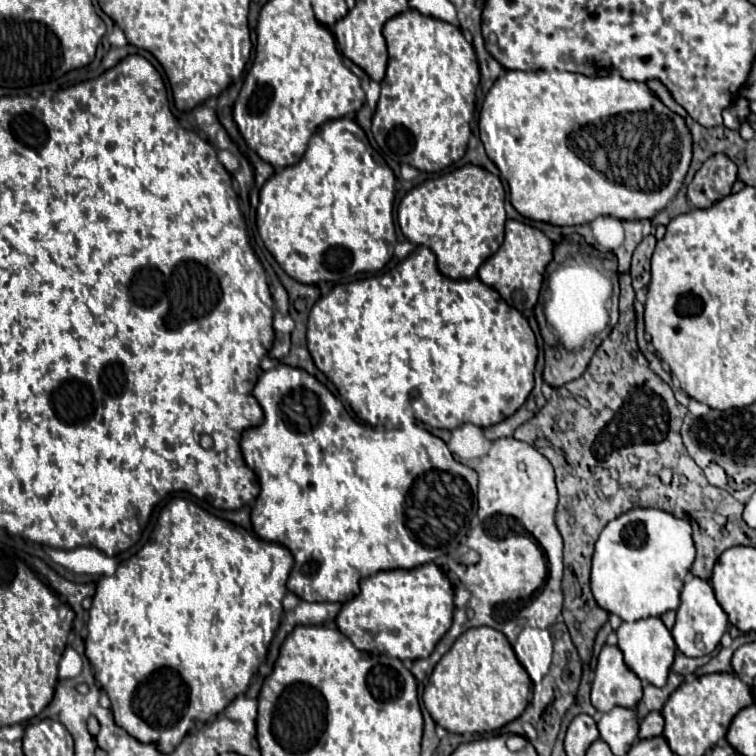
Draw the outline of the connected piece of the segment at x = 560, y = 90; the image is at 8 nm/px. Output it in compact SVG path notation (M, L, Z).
M614 69L610 71L608 77L596 77L596 79L586 77L582 73L568 73L568 71L532 71L532 73L506 71L506 75L500 77L488 91L481 107L478 127L479 138L488 157L496 163L502 177L508 181L512 207L520 215L532 221L546 221L552 225L582 225L582 223L594 221L598 215L612 215L622 221L652 219L658 211L662 211L674 199L674 195L682 187L682 181L692 161L692 141L684 125L684 119L672 113L658 97L654 97L644 83L626 81Z

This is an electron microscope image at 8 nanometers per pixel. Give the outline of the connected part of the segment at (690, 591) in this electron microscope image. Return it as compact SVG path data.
M688 577L684 587L682 587L682 603L676 611L676 623L672 627L672 637L678 645L678 649L686 657L702 657L712 653L718 645L722 635L728 629L728 615L716 601L714 589L708 581L698 579L698 577Z

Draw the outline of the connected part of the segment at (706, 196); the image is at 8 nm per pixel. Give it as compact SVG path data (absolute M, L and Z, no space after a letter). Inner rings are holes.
M714 155L706 159L702 169L694 175L688 185L688 201L696 209L712 207L730 195L730 189L736 181L736 165L726 155Z

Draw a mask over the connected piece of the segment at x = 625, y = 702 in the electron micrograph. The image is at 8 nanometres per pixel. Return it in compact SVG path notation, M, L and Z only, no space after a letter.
M604 645L598 655L596 677L592 681L592 705L606 713L612 707L636 707L642 697L642 683L624 663L618 647Z

